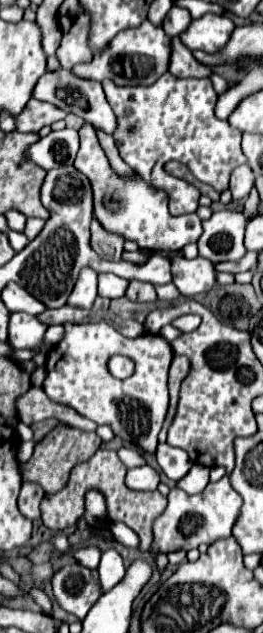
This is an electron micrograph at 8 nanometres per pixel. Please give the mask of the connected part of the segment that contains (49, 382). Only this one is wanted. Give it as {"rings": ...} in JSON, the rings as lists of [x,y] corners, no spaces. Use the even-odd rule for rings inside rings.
{"rings":[[[95,321],[95,323],[67,323],[63,339],[47,353],[45,361],[47,377],[43,383],[43,389],[47,396],[61,405],[73,407],[79,415],[95,421],[97,425],[109,425],[117,437],[121,437],[127,445],[141,447],[143,451],[155,451],[157,449],[157,435],[161,431],[167,407],[169,407],[169,393],[167,393],[167,373],[169,373],[169,363],[173,359],[173,351],[169,341],[165,341],[163,335],[155,333],[143,333],[135,339],[123,337],[119,331],[115,331],[109,323],[105,321]],[[111,355],[125,355],[135,363],[135,371],[127,379],[115,379],[109,369],[109,357]]]}

